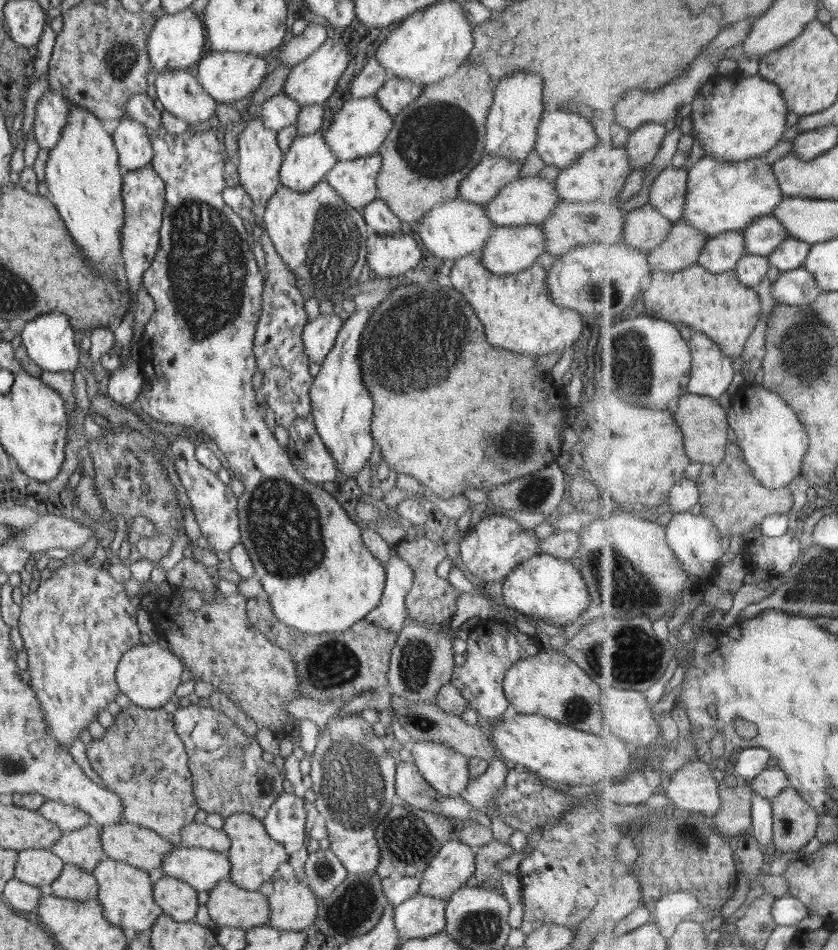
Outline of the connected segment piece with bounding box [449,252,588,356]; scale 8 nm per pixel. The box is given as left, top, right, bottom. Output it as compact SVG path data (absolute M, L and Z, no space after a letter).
M478 252L457 259L449 274L451 286L458 290L468 300L468 304L474 308L476 316L485 328L488 342L496 348L506 348L518 355L530 356L562 353L571 344L577 344L586 329L585 322L588 320L576 310L554 304L554 300L550 298L548 286L546 286L546 275L548 272L536 262L527 269L514 274L500 276L492 274L488 272L488 268L480 264L480 253Z

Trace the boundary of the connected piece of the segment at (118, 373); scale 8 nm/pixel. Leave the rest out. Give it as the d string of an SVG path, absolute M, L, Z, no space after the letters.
M137 360L129 365L118 367L109 377L108 394L121 405L129 406L143 391L142 386L146 383L143 377Z

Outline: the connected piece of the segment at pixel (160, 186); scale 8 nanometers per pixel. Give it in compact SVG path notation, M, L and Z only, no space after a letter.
M148 164L140 170L126 172L122 180L122 201L124 202L124 226L122 226L122 256L128 280L131 304L136 302L136 292L142 284L144 271L156 256L160 242L160 228L166 205L164 198L165 184L153 167Z

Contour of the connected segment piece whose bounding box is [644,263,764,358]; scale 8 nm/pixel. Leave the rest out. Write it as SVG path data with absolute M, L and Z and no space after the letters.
M700 263L680 272L655 271L644 293L644 299L647 309L656 312L653 316L680 320L693 330L706 332L721 344L724 353L734 358L742 357L746 352L746 344L760 325L764 312L760 292L742 282L737 269L718 274Z

